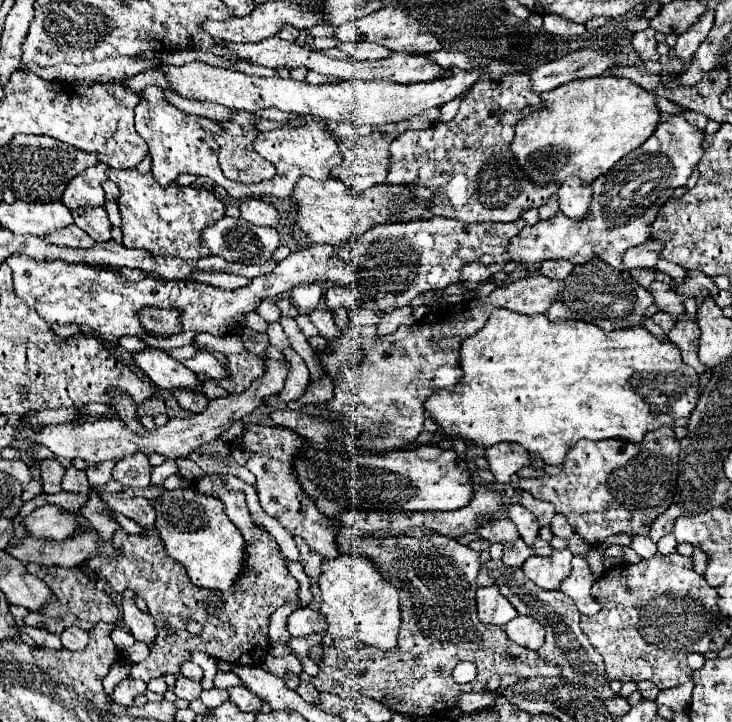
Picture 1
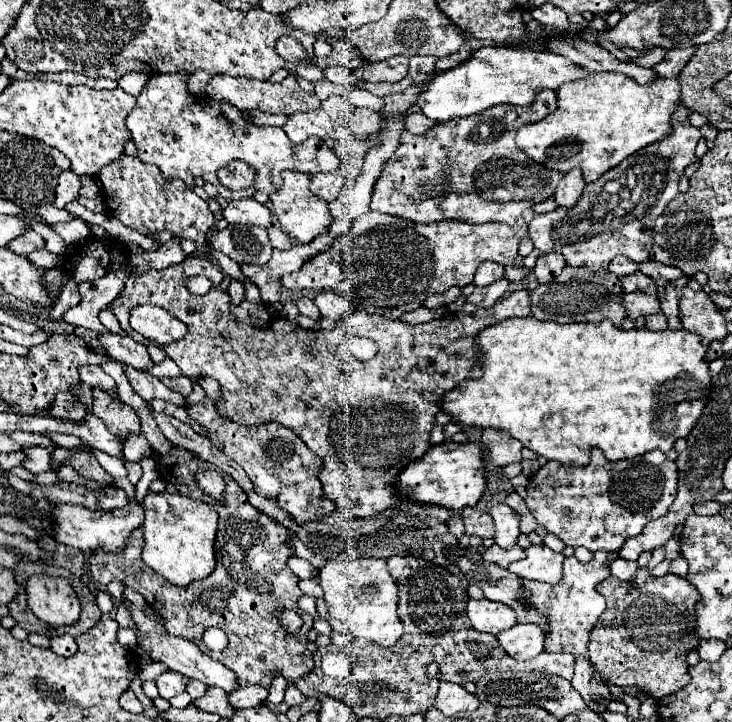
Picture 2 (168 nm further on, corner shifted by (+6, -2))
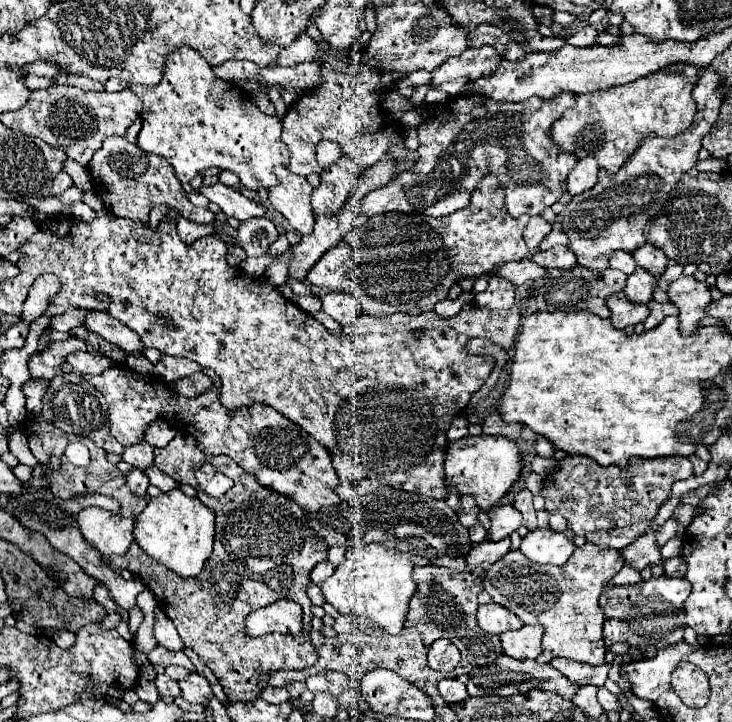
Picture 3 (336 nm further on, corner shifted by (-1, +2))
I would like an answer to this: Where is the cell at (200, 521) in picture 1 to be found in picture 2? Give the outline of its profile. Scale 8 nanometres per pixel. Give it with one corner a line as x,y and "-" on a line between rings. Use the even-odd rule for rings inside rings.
149,493
143,499
143,561
169,583
185,587
191,581
211,575
215,569
215,531
217,531
217,513
211,505
203,501
189,499
179,493

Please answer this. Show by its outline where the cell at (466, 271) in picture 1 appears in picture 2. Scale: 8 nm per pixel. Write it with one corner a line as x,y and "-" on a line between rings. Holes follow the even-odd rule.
487,261
487,263
481,263
475,271
475,281
473,285
477,287
483,287
483,285
491,285
493,281
497,279
507,279
505,275
505,269
499,265
499,263
493,263
493,261

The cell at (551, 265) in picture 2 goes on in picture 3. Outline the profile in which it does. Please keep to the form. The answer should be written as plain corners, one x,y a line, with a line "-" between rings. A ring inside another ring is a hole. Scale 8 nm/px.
554,245
548,251
538,251
532,261
544,269
572,269
576,265
576,255
566,245

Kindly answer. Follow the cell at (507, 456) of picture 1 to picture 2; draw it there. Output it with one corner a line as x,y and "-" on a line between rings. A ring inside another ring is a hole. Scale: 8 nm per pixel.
483,429
483,445
487,447
489,459
495,465
509,465
515,461
521,461
521,449
523,443
517,439
511,439
507,431
501,429

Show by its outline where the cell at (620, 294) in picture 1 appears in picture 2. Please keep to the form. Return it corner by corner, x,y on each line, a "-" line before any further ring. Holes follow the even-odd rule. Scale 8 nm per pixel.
565,267
563,273
551,281
541,283
531,291
531,313
539,321
557,321
557,323
575,323
575,321
591,321
601,323
603,319
611,319
619,325
625,315
623,307
619,307
619,299
623,299
623,289
617,275
611,271
591,271
587,267

